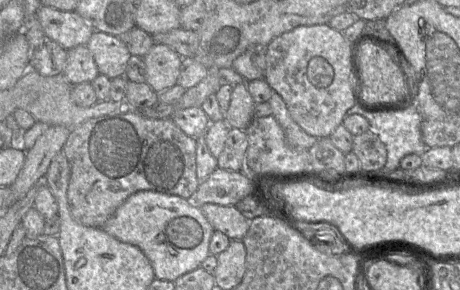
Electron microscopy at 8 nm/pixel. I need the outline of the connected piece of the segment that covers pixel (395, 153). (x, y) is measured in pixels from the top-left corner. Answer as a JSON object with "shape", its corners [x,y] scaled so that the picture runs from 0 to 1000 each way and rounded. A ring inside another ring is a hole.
{"shape":[[[891,334],[859,369],[809,386],[793,383],[772,359],[752,386],[752,400],[767,393],[785,397],[798,410],[802,421],[802,448],[817,462],[837,500],[841,517],[841,555],[833,583],[820,593],[820,600],[839,603],[839,597],[865,583],[872,548],[883,534],[915,534],[928,514],[917,486],[915,466],[915,424],[920,410],[904,366],[898,366]]]}

